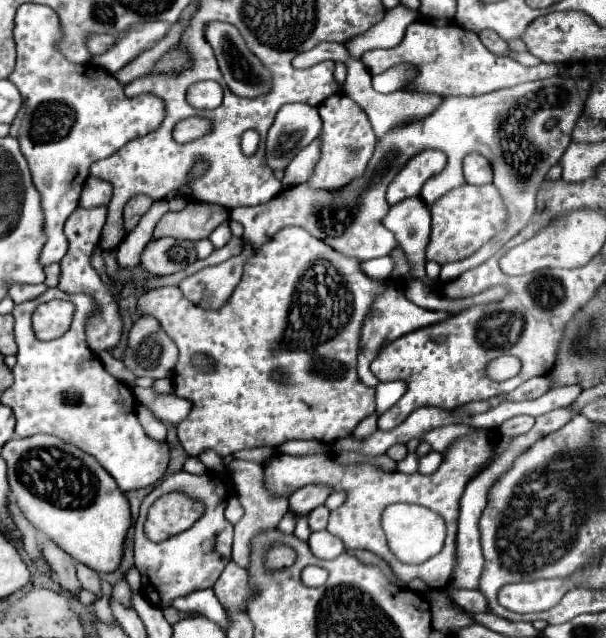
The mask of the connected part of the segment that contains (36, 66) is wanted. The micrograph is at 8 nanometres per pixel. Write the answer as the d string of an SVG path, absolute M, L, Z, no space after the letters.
M43 4L19 6L13 34L17 44L17 66L9 76L9 80L19 88L25 100L15 122L11 124L11 136L19 140L21 152L29 162L33 184L41 194L41 206L45 212L45 234L47 234L47 244L41 252L41 262L51 264L59 262L67 252L67 238L63 234L63 224L69 218L69 214L77 208L83 182L89 176L89 166L97 160L115 154L129 140L145 136L147 132L155 130L165 116L165 104L161 98L151 94L127 98L123 94L123 86L115 80L115 76L107 74L105 70L93 68L91 64L69 62L59 52L59 40L63 38L59 16L55 14L55 10Z

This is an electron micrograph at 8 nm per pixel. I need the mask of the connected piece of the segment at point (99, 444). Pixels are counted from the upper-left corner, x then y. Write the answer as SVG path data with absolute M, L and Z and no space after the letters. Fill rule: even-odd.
M49 288L39 298L17 304L13 310L15 340L19 346L17 364L13 368L15 382L1 396L1 404L9 406L17 416L17 438L33 434L59 436L97 458L97 462L115 478L117 486L123 492L129 492L151 486L163 478L169 462L169 446L167 442L157 442L145 434L135 416L137 404L133 390L113 378L89 350L85 324L97 312L99 306L89 294L65 294L59 288ZM53 298L73 302L75 318L67 334L51 342L41 342L31 330L31 314L39 304Z

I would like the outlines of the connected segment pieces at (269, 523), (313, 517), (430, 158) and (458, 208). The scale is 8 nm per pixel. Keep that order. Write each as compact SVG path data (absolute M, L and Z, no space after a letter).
M231 460L227 464L229 476L235 484L237 496L241 506L245 508L245 516L241 522L235 524L235 540L233 540L233 562L239 566L247 566L249 562L249 540L265 528L275 528L283 514L289 510L289 498L281 498L277 494L271 494L265 486L265 474L263 474L263 464L251 462L251 460Z
M317 506L315 510L311 510L307 514L307 518L309 518L311 530L325 530L327 520L329 520L329 508L327 506Z
M427 150L427 152L421 152L421 154L413 156L387 188L389 206L393 206L393 204L397 204L405 198L419 196L421 186L431 176L439 174L443 168L445 168L445 154L439 152L439 150L437 152Z
M465 184L461 188L455 188L447 192L439 202L435 202L429 210L433 216L433 226L431 242L427 246L427 260L435 260L439 264L471 256L507 226L507 208L503 206L503 198L493 184L485 186Z

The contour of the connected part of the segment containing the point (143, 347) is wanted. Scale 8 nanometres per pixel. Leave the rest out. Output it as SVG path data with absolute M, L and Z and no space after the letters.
M139 316L129 334L125 366L135 376L167 378L177 362L177 346L151 316Z

